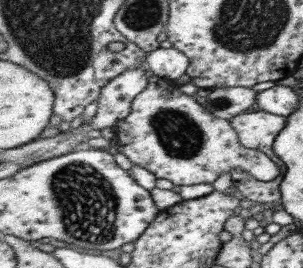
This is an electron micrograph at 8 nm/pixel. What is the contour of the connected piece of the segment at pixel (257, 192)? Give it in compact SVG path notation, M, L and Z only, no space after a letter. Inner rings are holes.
M246 170L234 171L232 177L234 187L248 200L270 203L282 199L281 178L269 182L260 181Z

